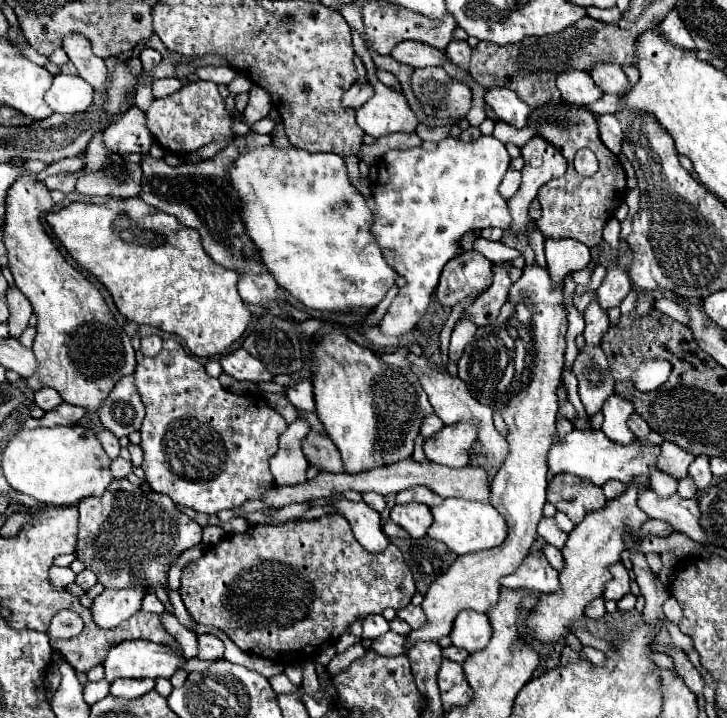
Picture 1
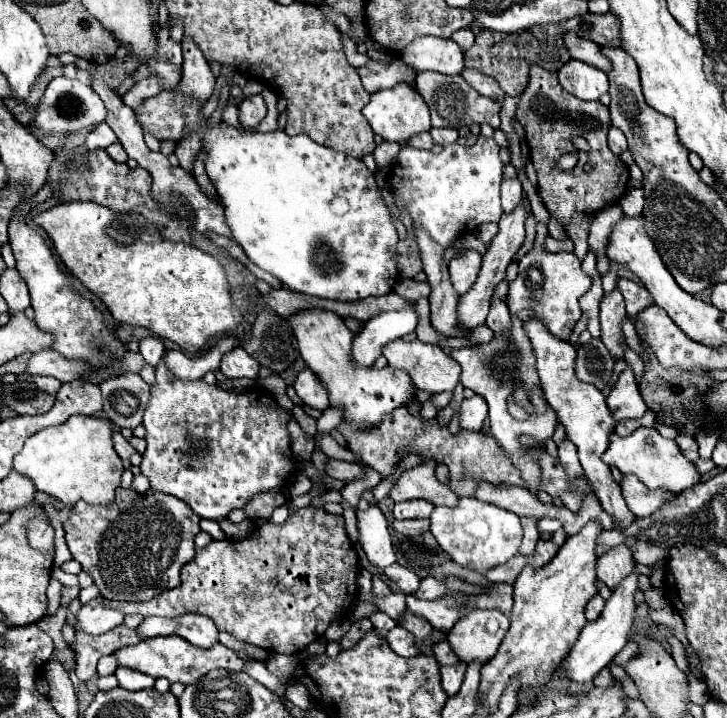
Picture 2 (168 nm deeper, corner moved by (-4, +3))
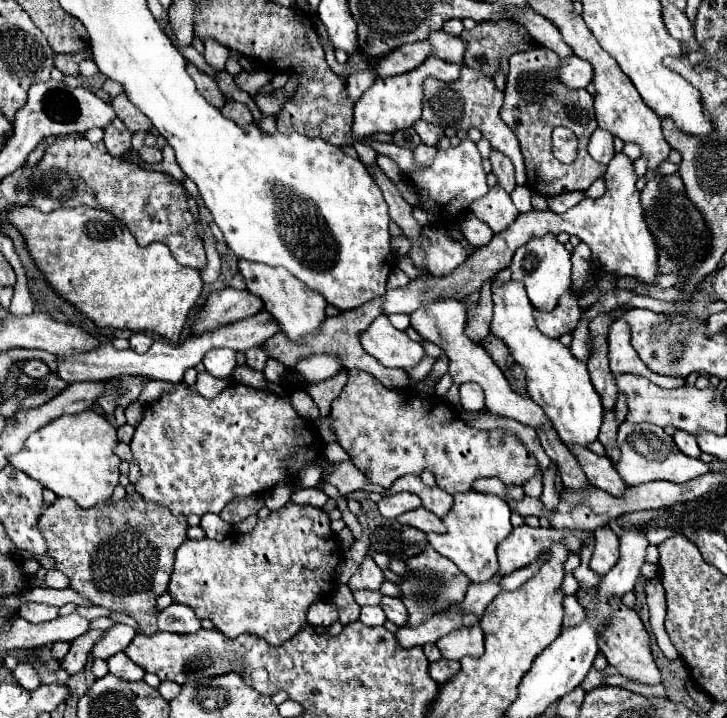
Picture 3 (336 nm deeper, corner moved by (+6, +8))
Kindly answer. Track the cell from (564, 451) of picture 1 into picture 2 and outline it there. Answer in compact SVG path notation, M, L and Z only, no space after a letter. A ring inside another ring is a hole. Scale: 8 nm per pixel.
M638 427L628 437L610 437L610 445L602 455L602 461L616 465L624 475L636 475L648 489L668 489L672 493L682 493L684 489L700 481L700 473L694 463L690 463L678 449L678 443L662 437L656 427Z

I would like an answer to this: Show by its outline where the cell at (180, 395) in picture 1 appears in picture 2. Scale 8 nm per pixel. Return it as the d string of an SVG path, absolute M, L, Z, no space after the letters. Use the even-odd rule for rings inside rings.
M160 361L160 365L156 367L156 385L152 385L152 389L150 389L150 403L148 403L148 409L144 411L144 427L146 427L148 447L142 455L140 471L142 471L144 477L148 477L150 487L154 491L160 491L160 493L174 495L174 497L182 499L192 509L192 513L196 513L198 517L202 517L202 519L226 517L230 511L242 509L254 495L278 489L278 487L286 485L286 481L290 479L290 473L292 473L292 453L290 453L290 433L288 433L290 419L292 419L292 413L282 409L268 391L250 389L250 391L234 393L234 391L222 391L218 385L208 385L202 379L198 379L198 381L180 381L176 375L172 375L166 369L164 361Z

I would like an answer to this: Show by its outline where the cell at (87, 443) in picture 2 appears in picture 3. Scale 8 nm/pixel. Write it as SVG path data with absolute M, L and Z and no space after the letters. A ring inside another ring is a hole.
M84 410L80 414L64 414L28 436L24 448L18 454L8 456L8 462L38 480L44 488L56 496L68 496L82 508L92 508L100 500L112 496L118 484L120 458L114 454L116 428L106 416Z

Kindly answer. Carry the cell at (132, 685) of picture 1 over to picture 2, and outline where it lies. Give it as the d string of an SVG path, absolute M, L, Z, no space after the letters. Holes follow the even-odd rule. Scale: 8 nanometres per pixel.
M118 667L116 677L120 681L120 687L128 691L140 691L140 689L152 689L154 687L154 677L138 673L136 669L130 667Z

